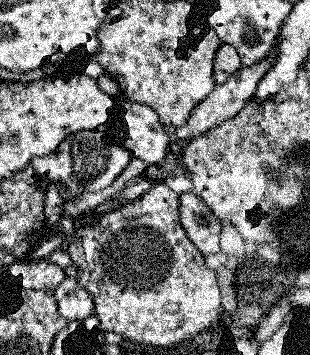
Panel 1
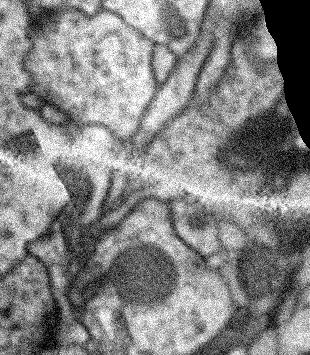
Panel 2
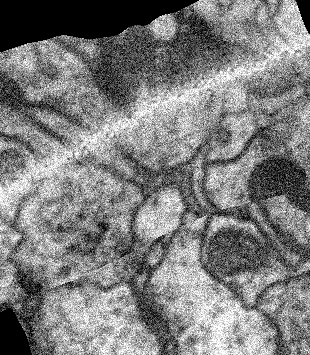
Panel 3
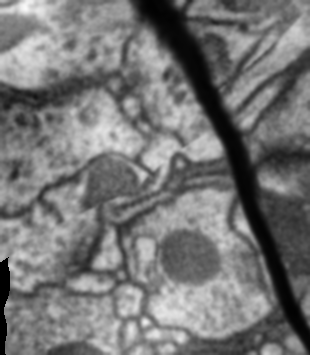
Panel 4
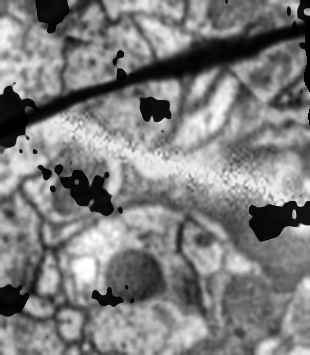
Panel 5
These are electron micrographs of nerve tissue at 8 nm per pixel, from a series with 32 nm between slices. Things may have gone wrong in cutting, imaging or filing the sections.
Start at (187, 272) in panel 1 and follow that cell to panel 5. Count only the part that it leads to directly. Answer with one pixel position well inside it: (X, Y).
(146, 301)

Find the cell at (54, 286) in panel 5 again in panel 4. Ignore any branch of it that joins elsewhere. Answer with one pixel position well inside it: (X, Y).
(107, 259)

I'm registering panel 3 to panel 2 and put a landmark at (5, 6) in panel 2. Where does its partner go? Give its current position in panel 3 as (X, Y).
(49, 307)

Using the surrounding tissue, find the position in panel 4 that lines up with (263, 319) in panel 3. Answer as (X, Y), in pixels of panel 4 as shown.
(26, 203)

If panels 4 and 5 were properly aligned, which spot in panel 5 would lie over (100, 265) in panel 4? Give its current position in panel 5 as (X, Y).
(42, 289)

